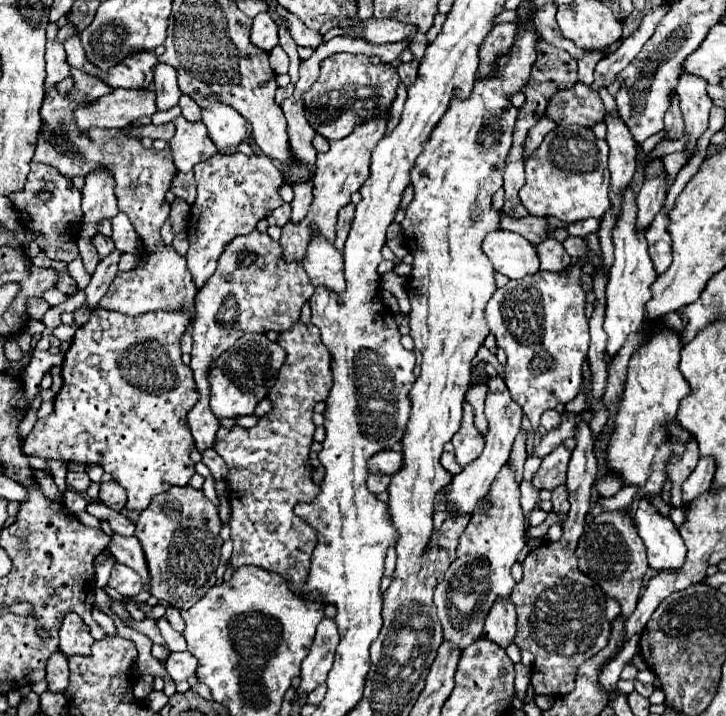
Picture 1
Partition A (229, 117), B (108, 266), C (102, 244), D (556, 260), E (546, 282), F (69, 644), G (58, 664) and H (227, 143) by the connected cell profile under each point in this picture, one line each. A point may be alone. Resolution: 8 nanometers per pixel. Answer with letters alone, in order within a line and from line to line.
A H
B
C
D
E
F
G

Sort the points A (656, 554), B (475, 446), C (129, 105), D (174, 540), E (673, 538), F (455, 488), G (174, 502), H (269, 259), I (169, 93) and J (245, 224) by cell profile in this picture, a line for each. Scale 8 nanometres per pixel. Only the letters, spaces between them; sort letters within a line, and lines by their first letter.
A E
B
C
D G
F
H
I
J

